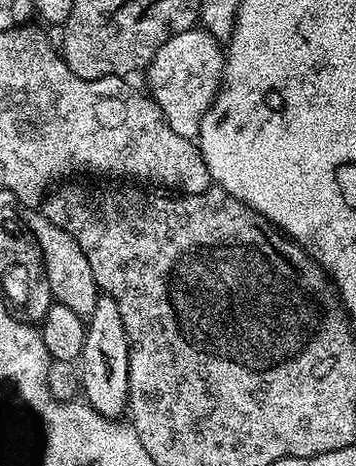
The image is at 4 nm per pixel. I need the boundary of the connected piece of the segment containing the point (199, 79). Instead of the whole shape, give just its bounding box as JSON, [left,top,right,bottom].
[145,26,226,140]

